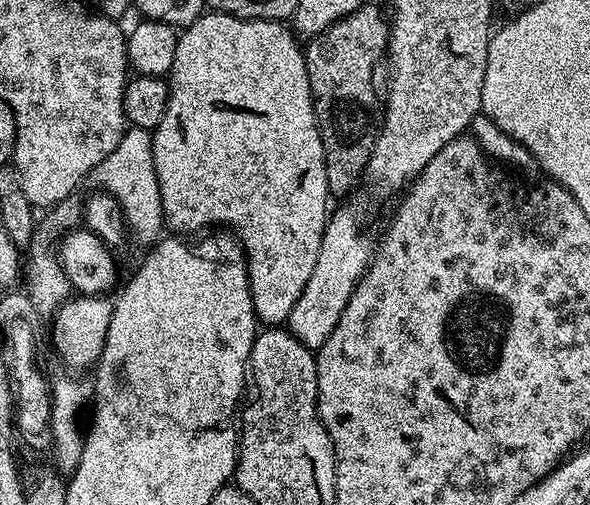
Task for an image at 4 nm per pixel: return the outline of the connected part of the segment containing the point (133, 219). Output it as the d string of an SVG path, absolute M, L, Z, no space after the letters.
M126 127L123 138L119 142L119 146L115 146L115 150L111 150L111 154L107 154L107 158L103 158L103 162L99 162L99 166L95 166L91 177L92 183L97 183L98 189L104 190L109 195L114 196L117 204L121 208L121 212L125 215L125 223L131 236L134 236L141 244L152 246L162 239L163 233L166 231L167 225L165 215L163 214L163 198L159 188L159 178L155 172L155 154L153 153L153 134L148 128Z

